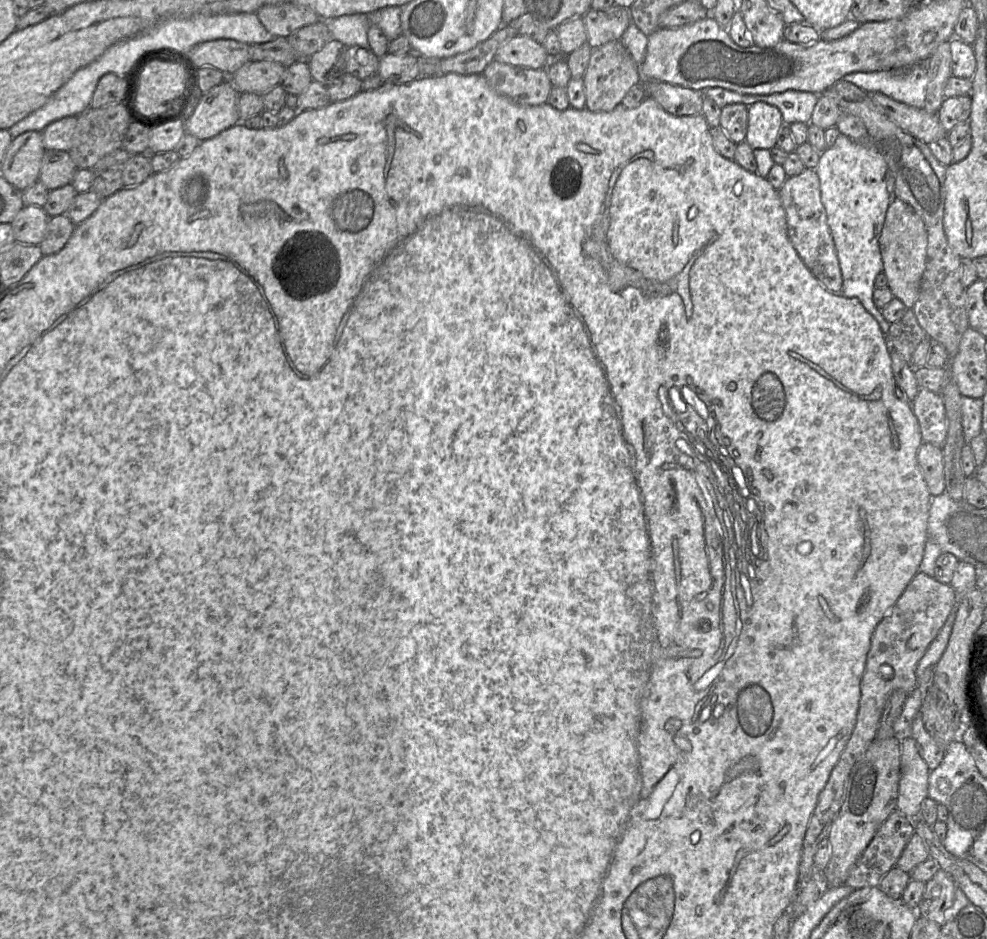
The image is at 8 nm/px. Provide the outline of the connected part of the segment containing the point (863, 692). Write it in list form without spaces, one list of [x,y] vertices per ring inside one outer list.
[[[918,571],[896,603],[876,626],[867,654],[860,684],[860,700],[855,727],[845,749],[832,769],[825,787],[810,817],[805,837],[794,900],[811,879],[814,855],[819,843],[828,837],[844,798],[846,781],[851,769],[869,745],[875,740],[886,702],[893,691],[901,690],[909,695],[917,687],[916,669],[919,660],[944,625],[958,601],[958,594],[950,584],[939,582],[933,576]]]

